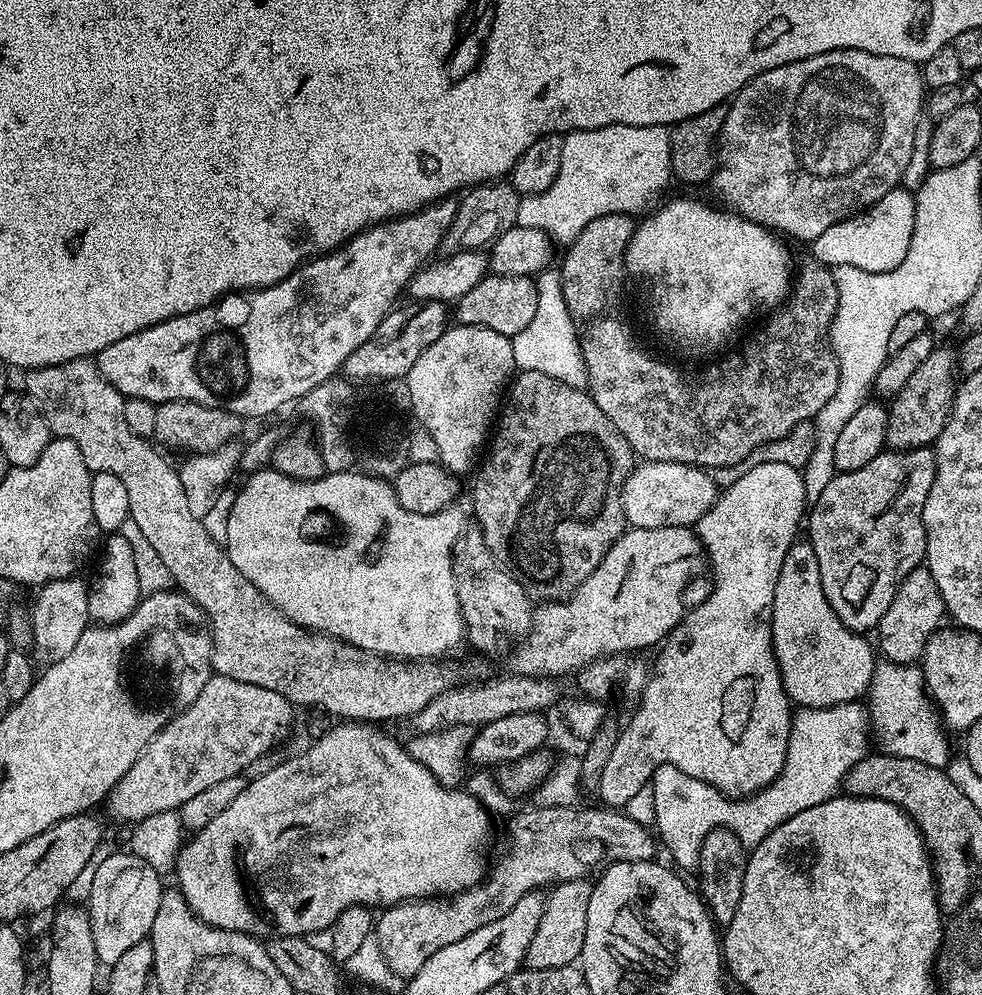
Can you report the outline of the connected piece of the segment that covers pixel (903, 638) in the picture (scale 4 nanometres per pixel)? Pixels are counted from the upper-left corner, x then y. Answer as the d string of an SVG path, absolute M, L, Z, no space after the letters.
M927 567L914 569L910 574L906 574L906 578L898 586L894 602L890 602L890 610L882 614L878 625L879 655L885 661L895 664L915 665L924 655L926 642L942 627L945 620L946 609L942 602L942 594L938 594L938 582L934 582Z

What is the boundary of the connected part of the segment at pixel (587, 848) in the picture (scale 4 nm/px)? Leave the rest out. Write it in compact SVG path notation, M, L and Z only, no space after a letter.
M604 806L531 807L517 816L507 817L504 853L493 864L491 861L479 884L447 898L406 900L402 904L393 904L375 917L374 935L382 950L382 958L386 958L394 974L405 978L418 974L418 969L437 950L443 950L450 946L450 942L458 942L458 938L466 938L466 934L474 934L474 930L502 918L502 914L507 914L518 898L544 886L540 884L552 886L562 880L583 880L591 868L599 869L618 862L657 859L657 837L651 831L648 833L634 817L627 816L627 811L609 810Z

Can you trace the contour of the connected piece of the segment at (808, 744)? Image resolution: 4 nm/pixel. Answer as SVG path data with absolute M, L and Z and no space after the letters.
M853 702L825 708L800 708L792 717L790 742L780 777L750 798L723 796L714 786L698 778L690 778L690 774L682 774L678 766L663 764L650 781L659 843L668 847L677 869L695 869L699 865L702 842L706 834L716 828L731 830L744 843L745 849L757 848L762 838L778 830L782 822L794 818L794 814L802 814L802 810L818 806L837 795L848 771L863 756L869 755L868 746L869 713L863 703Z

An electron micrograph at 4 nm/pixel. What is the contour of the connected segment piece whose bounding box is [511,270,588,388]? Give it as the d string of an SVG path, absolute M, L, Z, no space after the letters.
M545 270L535 277L538 290L538 311L526 330L520 330L516 336L511 337L514 346L514 362L517 369L522 372L537 372L550 374L550 378L558 378L558 382L566 382L566 386L584 388L588 382L588 375L584 369L584 359L580 353L580 337L578 335L577 321L573 320L570 310L566 306L566 294L562 294L562 278L559 271Z

